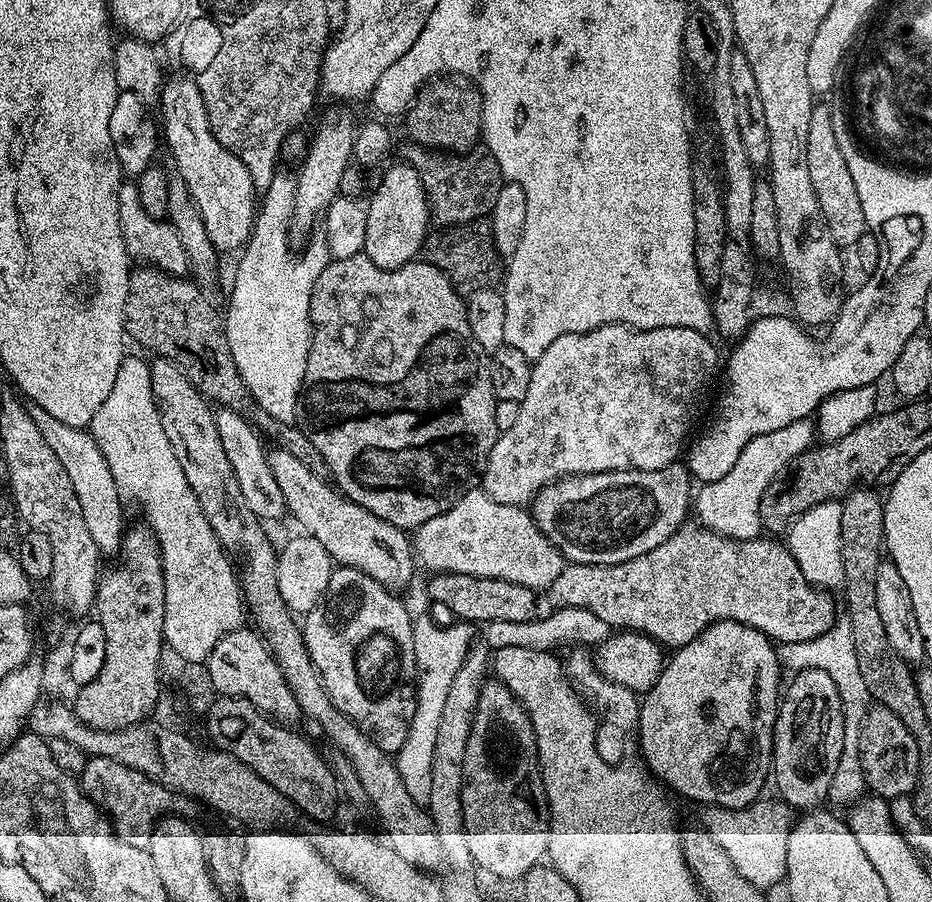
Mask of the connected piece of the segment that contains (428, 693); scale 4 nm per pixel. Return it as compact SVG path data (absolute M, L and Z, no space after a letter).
M420 616L411 621L412 656L416 659L416 709L406 734L406 742L394 753L396 769L410 790L410 798L421 806L427 805L430 798L432 763L434 762L434 742L438 742L438 726L442 723L442 709L446 707L446 694L450 691L449 680L458 674L469 648L474 643L473 625L468 622L435 624L428 616Z

